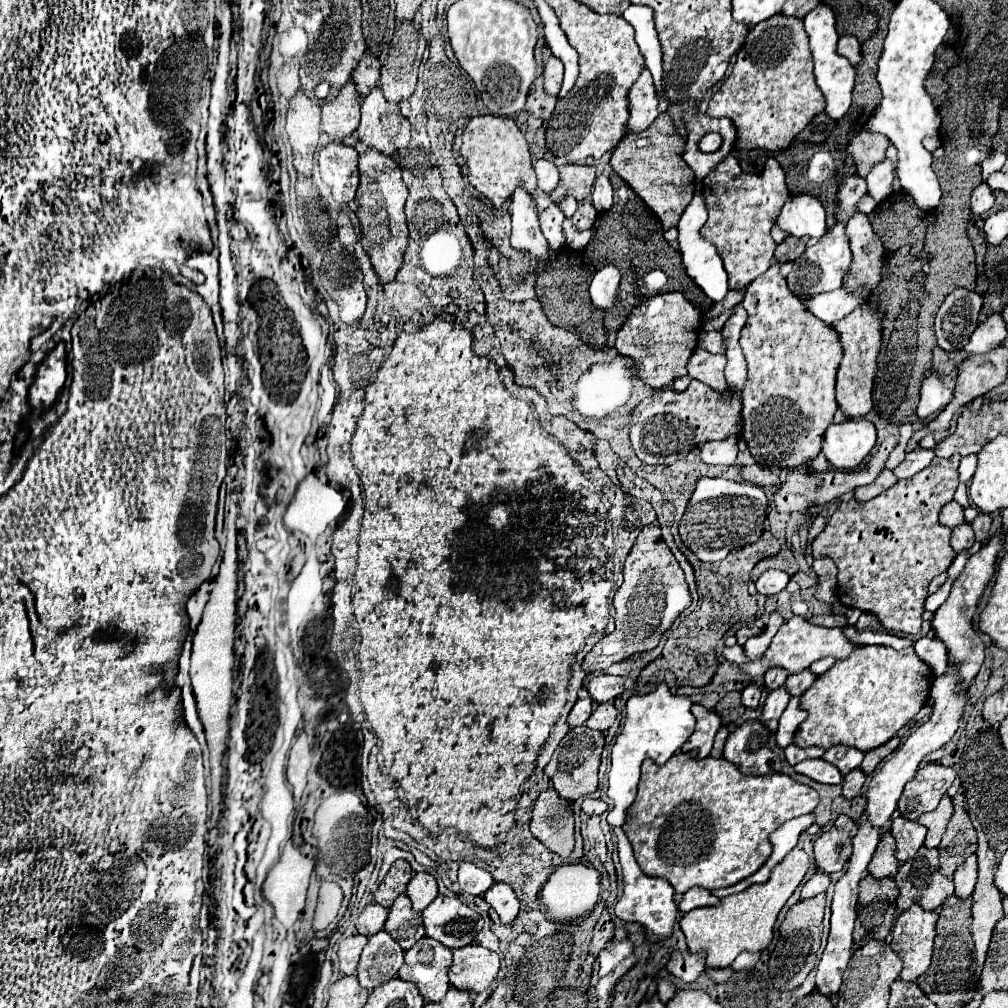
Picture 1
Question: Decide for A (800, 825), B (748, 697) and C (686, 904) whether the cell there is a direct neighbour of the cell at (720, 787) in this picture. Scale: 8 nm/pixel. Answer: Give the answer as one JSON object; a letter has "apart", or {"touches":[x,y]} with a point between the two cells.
{"A":{"touches":[768,856]},"B":"apart","C":{"touches":[698,886]}}

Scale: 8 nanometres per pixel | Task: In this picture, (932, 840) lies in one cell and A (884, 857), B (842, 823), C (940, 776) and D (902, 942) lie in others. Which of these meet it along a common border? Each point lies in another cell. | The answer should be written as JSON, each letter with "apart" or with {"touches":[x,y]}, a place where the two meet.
{"A":"apart","B":"apart","C":{"touches":[934,808]},"D":"apart"}

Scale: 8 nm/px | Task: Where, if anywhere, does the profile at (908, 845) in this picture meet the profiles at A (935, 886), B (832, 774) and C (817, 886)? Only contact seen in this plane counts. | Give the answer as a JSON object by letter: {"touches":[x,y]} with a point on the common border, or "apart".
{"A":{"touches":[913,856]},"B":"apart","C":"apart"}

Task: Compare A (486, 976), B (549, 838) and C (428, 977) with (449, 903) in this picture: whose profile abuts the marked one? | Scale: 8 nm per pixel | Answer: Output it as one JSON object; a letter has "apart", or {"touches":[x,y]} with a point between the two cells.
{"A":{"touches":[461,946]},"B":"apart","C":{"touches":[438,941]}}

